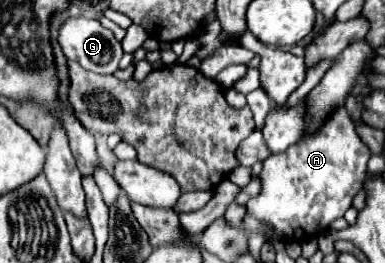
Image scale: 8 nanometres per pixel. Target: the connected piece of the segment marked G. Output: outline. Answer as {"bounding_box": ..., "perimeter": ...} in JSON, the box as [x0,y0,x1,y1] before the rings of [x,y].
{"bounding_box":[59,19,123,75],"perimeter":[[[67,19],[61,27],[59,43],[67,59],[99,75],[115,73],[123,57],[121,43],[113,31],[105,29],[97,19]]]}

